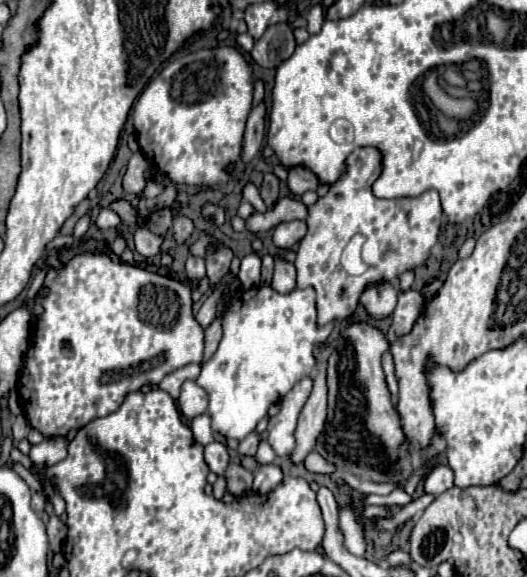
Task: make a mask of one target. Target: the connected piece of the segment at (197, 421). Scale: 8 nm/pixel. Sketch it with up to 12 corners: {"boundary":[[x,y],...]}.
{"boundary":[[208,413],[192,419],[194,439],[202,445],[212,443]]}

